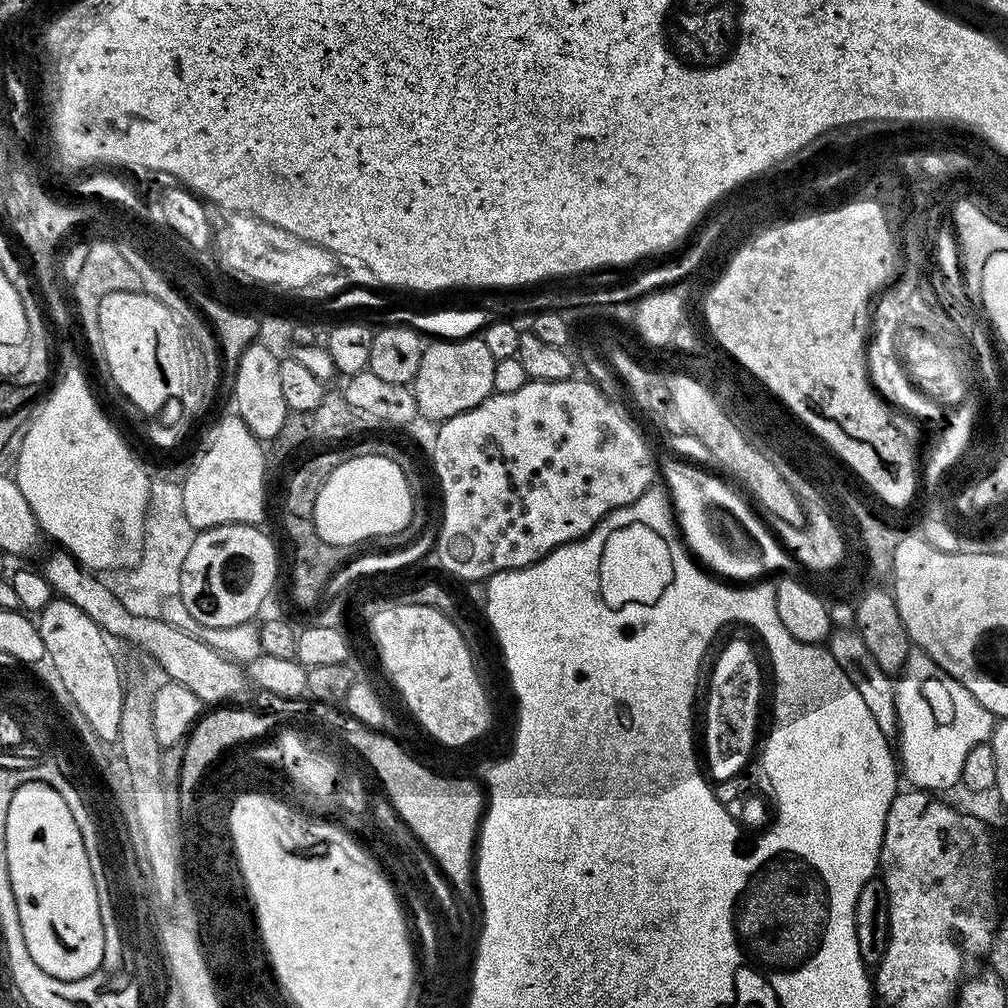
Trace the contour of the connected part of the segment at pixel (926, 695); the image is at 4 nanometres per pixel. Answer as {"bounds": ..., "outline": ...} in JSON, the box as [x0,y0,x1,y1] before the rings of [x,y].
{"bounds":[895,650,994,794],"outline":[[[912,650],[908,653],[903,671],[895,677],[896,709],[898,710],[898,768],[916,790],[927,790],[940,794],[943,788],[957,787],[960,784],[962,765],[966,763],[966,754],[974,746],[989,743],[992,739],[994,717],[966,686],[956,681],[946,669],[940,668],[925,652]]]}

